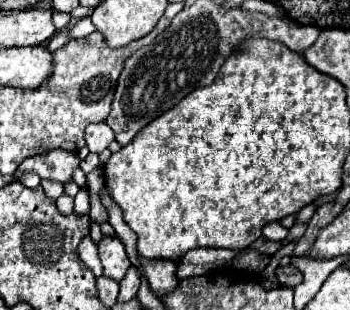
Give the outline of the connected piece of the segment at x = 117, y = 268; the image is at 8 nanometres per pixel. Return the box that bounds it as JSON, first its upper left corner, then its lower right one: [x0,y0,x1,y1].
[99,237,131,281]

